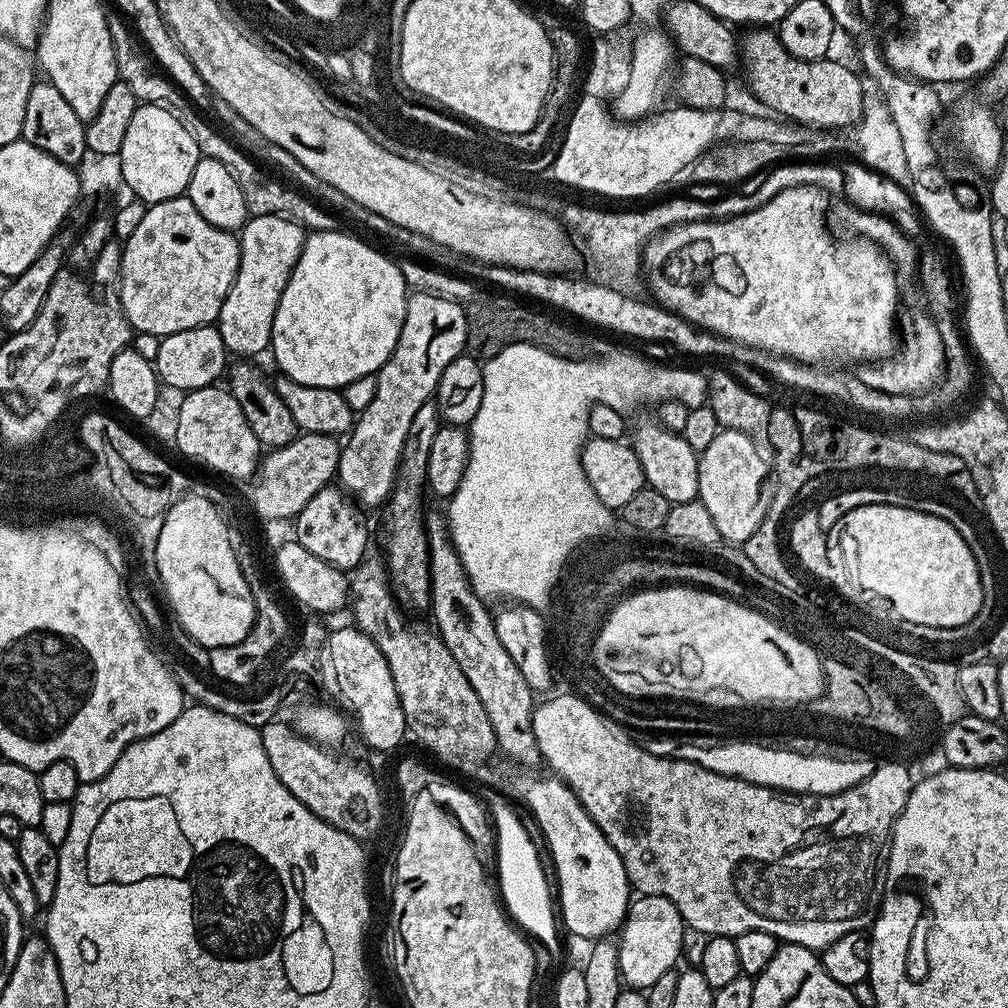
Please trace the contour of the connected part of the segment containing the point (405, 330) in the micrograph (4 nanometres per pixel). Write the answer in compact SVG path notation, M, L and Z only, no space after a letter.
M419 290L413 291L408 297L408 305L406 306L406 314L402 322L402 330L398 342L394 346L394 350L390 354L390 358L383 366L380 367L379 372L375 373L376 389L374 390L374 399L370 401L370 406L366 406L364 412L359 413L355 417L350 435L347 437L346 443L343 445L340 453L340 467L338 469L339 481L343 484L345 489L348 489L355 497L361 501L365 500L368 504L383 505L388 499L388 494L392 490L392 483L396 477L396 466L400 461L402 454L402 442L406 442L406 430L410 430L410 422L414 422L414 414L418 414L418 410L422 410L424 404L429 403L436 395L436 387L442 378L442 370L446 370L446 366L450 366L450 362L454 362L454 358L461 355L465 351L468 343L468 326L470 323L469 317L464 317L463 303L457 302L455 299L447 296L438 296L435 292L421 292Z

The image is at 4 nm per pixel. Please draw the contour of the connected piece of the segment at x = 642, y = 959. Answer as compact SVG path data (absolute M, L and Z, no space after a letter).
M637 895L628 905L628 915L625 916L622 931L619 933L621 936L618 951L623 983L632 990L647 990L654 982L658 982L658 978L662 978L662 974L673 971L677 967L676 959L684 948L684 932L686 933L686 925L674 902L664 896Z

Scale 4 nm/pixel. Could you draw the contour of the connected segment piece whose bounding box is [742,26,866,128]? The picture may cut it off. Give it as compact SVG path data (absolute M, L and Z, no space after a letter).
M756 26L753 32L748 32L742 38L742 56L748 63L748 76L752 79L752 88L756 96L769 108L769 113L777 117L790 116L802 120L806 124L818 124L824 128L840 128L843 124L855 125L860 117L866 94L862 92L860 80L853 69L838 66L838 62L830 62L827 58L822 60L803 60L790 54L786 46L782 46L779 35L775 31L767 32L767 27Z

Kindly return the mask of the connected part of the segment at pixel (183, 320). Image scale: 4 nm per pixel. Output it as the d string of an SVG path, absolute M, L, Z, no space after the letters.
M187 195L151 205L134 234L122 244L118 283L120 305L129 326L163 338L178 334L178 330L215 325L239 261L239 239L206 222Z

